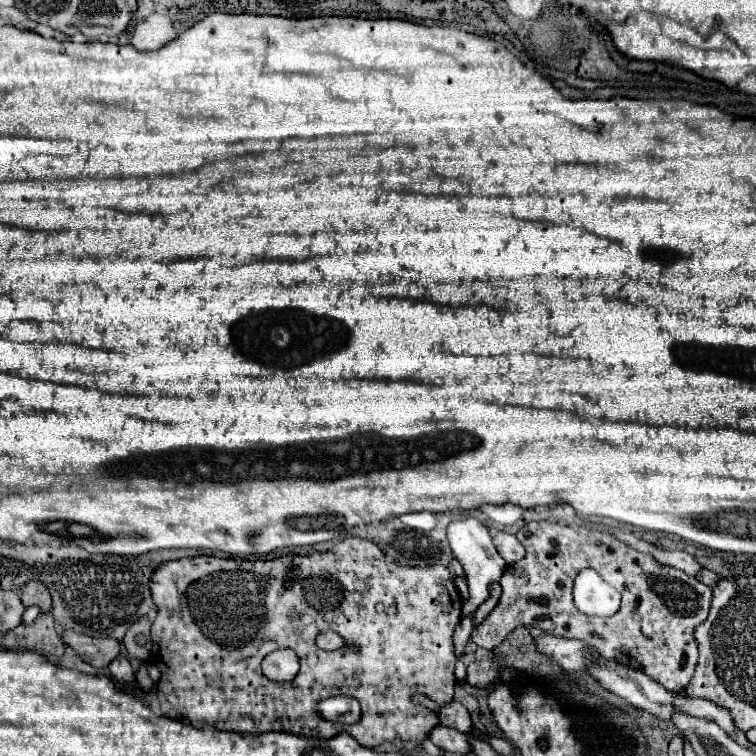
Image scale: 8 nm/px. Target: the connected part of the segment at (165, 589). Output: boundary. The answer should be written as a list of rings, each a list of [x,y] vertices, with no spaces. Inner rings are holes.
[[[347,536],[344,540],[335,545],[333,549],[326,553],[312,553],[312,555],[286,555],[270,561],[240,561],[240,559],[220,559],[212,555],[200,555],[192,559],[180,559],[180,561],[166,561],[160,563],[152,577],[150,577],[150,591],[152,599],[156,603],[158,615],[152,623],[151,638],[154,642],[152,657],[150,661],[158,665],[162,671],[162,679],[158,683],[158,701],[162,715],[174,717],[174,719],[186,719],[194,727],[204,727],[212,725],[218,731],[240,731],[240,733],[266,733],[266,731],[286,731],[286,733],[300,733],[300,735],[316,735],[316,737],[334,737],[340,731],[348,731],[360,745],[364,747],[376,747],[384,741],[420,741],[428,737],[428,731],[432,731],[438,725],[438,717],[432,709],[420,707],[412,701],[412,695],[422,693],[438,703],[448,703],[454,695],[454,647],[452,647],[452,633],[458,621],[462,619],[462,597],[454,585],[454,577],[450,571],[442,565],[430,565],[424,569],[418,567],[402,567],[396,563],[386,563],[384,555],[378,545],[374,545],[368,539]],[[322,631],[336,631],[344,639],[344,647],[336,651],[324,651],[318,649],[316,637]],[[276,649],[292,649],[300,657],[300,671],[292,683],[274,683],[264,677],[260,663],[262,659]],[[334,695],[350,695],[360,701],[362,707],[362,717],[356,725],[342,725],[342,723],[332,723],[324,717],[318,715],[318,703],[322,699],[334,697]]]

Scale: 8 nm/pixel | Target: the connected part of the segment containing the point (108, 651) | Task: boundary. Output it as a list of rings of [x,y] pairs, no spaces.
[[[64,633],[64,641],[88,663],[92,663],[96,669],[104,669],[120,655],[120,645],[116,639],[104,637],[86,637],[78,633]]]

